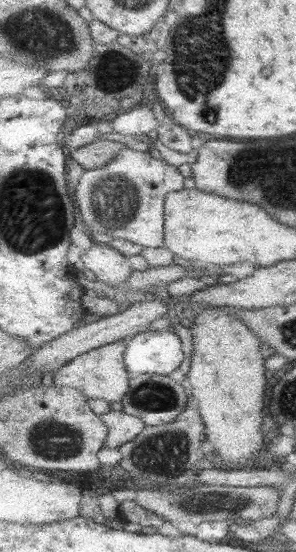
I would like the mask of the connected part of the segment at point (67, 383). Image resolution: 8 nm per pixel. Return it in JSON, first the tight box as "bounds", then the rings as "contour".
{"bounds":[54,339,131,403],"contour":[[[124,339],[79,355],[71,363],[55,371],[54,385],[77,388],[92,399],[104,399],[110,403],[121,402],[131,388],[130,373],[126,371],[124,363],[124,353],[127,349],[128,339]]]}

